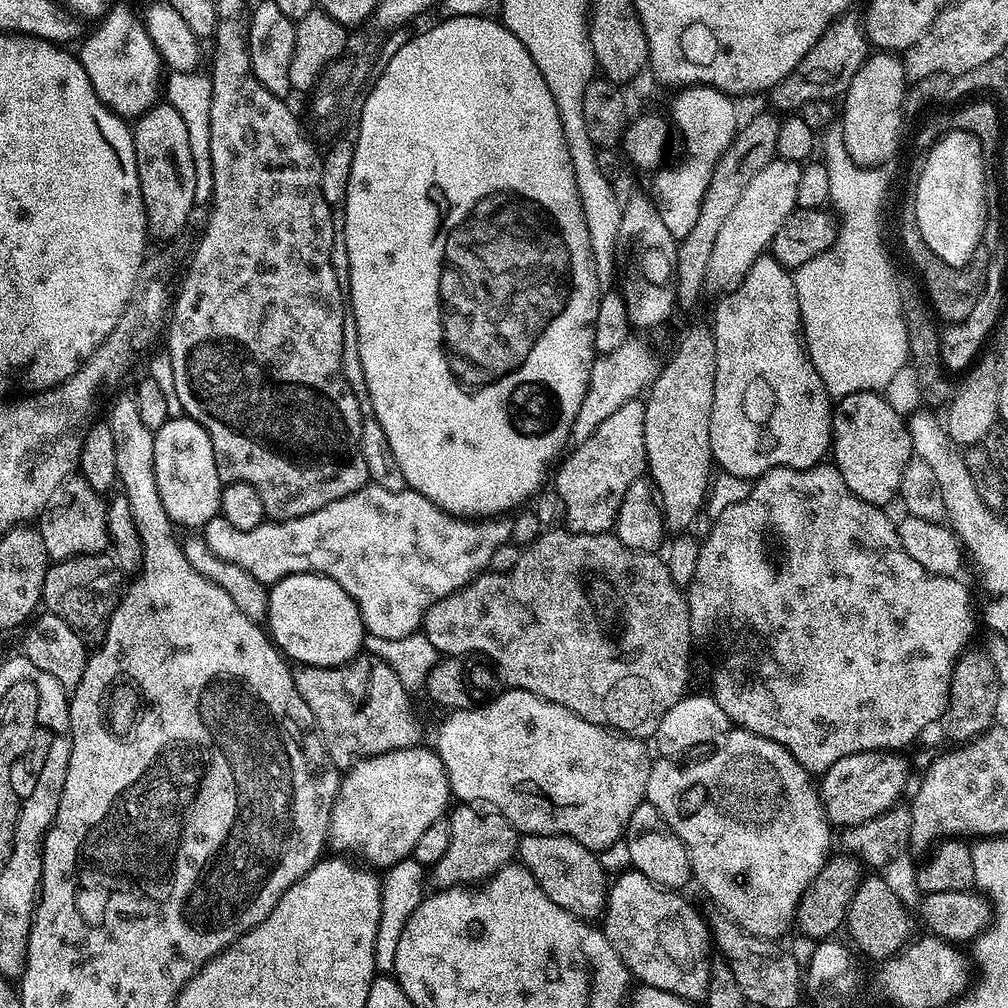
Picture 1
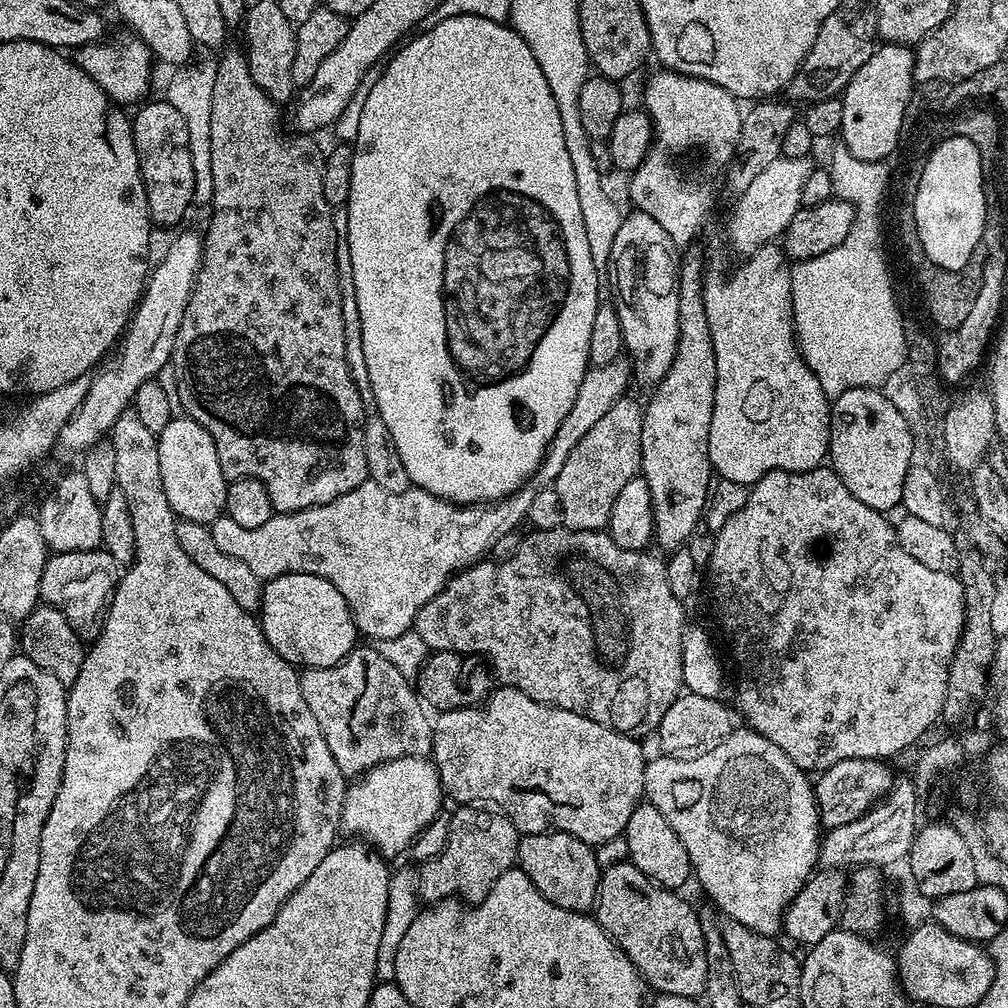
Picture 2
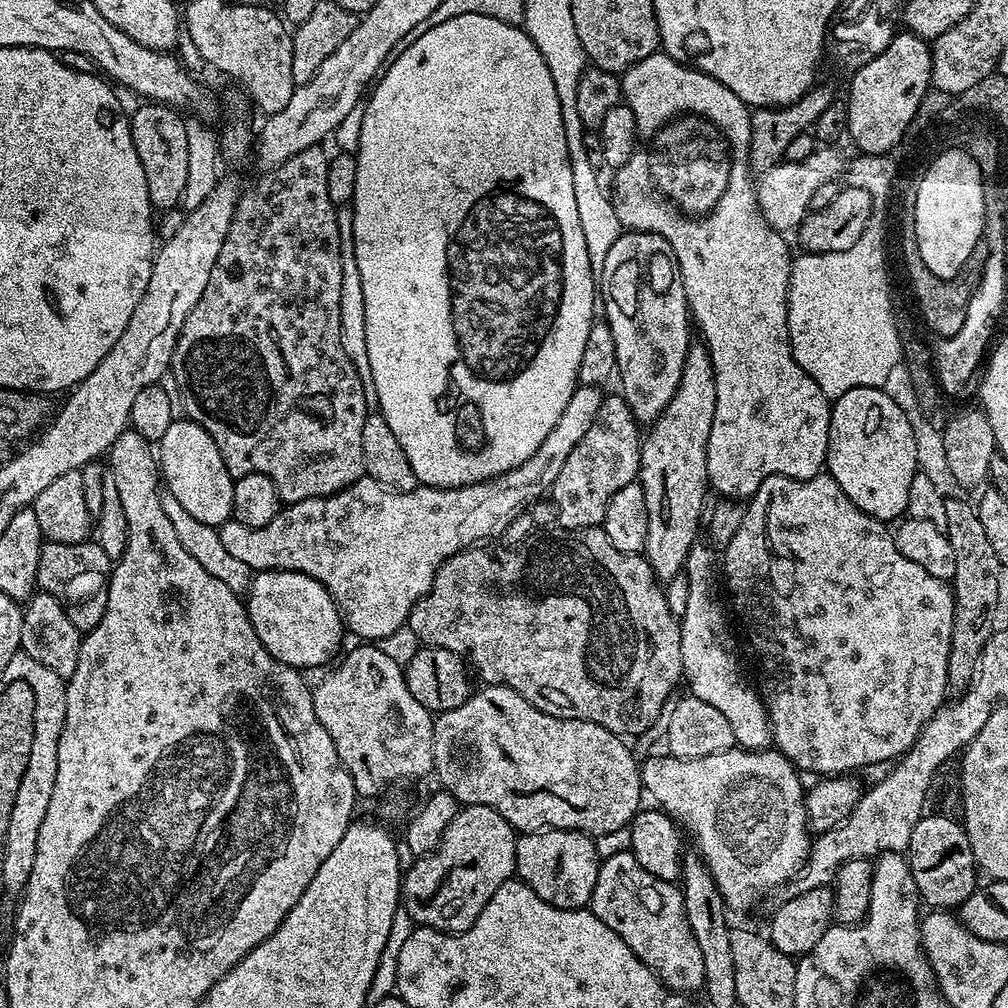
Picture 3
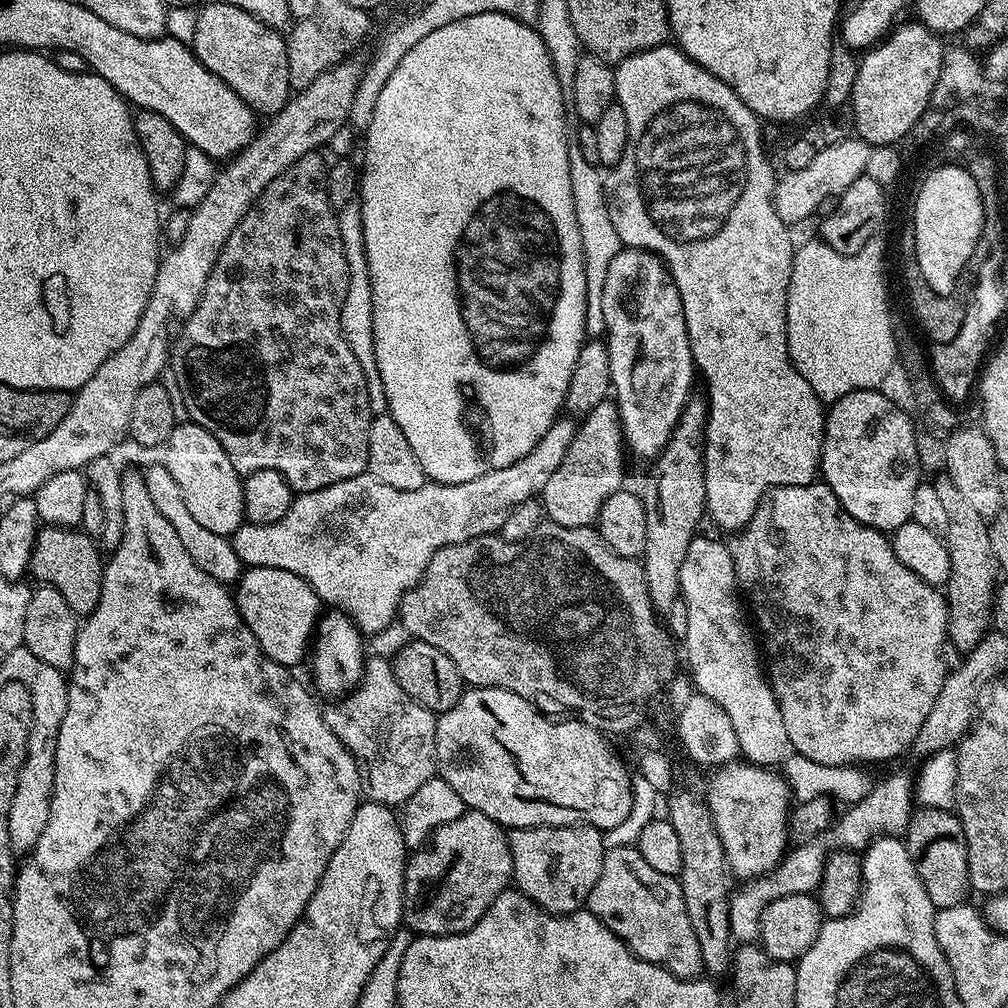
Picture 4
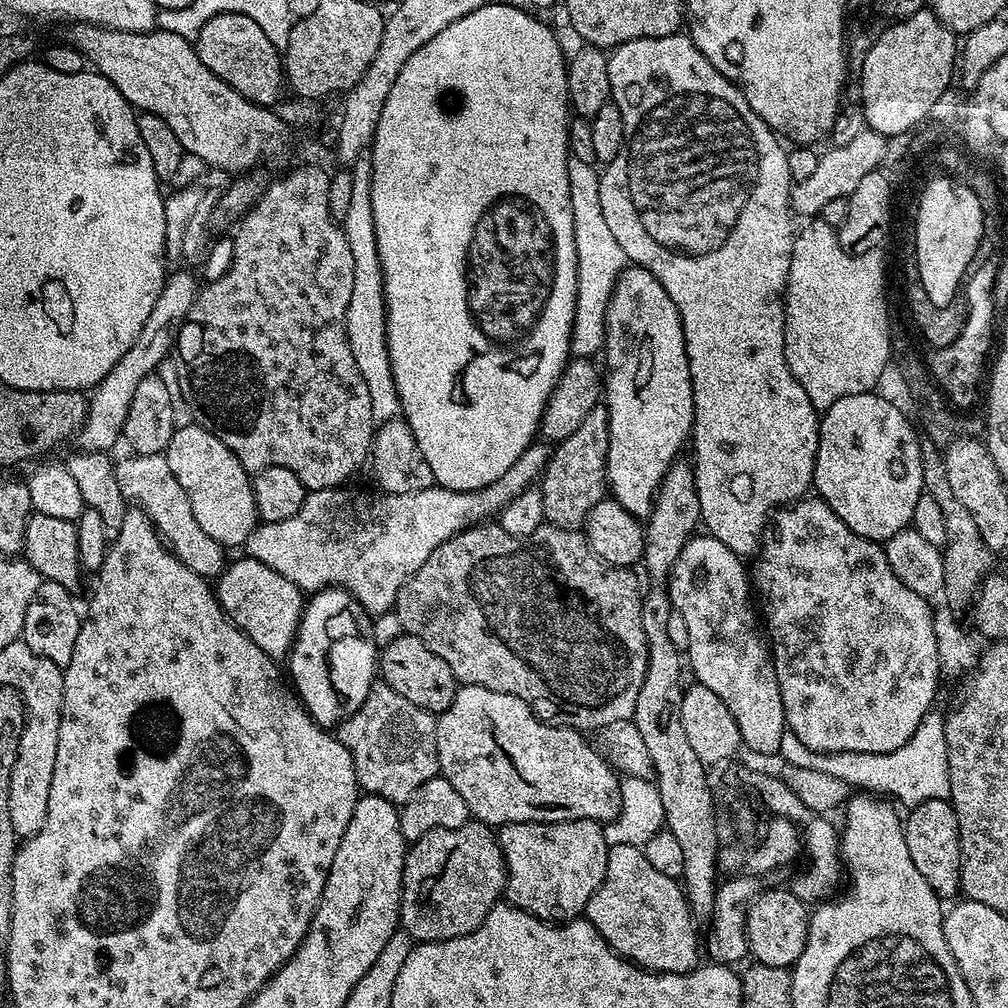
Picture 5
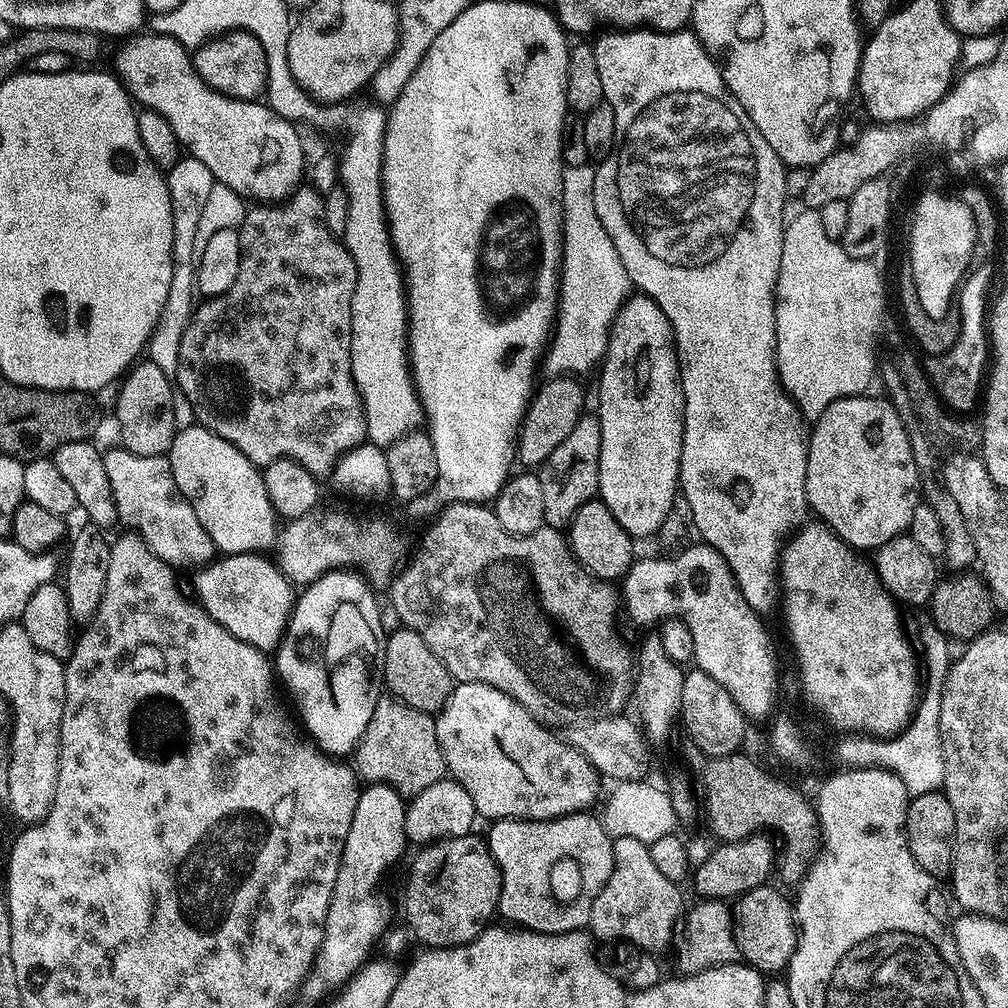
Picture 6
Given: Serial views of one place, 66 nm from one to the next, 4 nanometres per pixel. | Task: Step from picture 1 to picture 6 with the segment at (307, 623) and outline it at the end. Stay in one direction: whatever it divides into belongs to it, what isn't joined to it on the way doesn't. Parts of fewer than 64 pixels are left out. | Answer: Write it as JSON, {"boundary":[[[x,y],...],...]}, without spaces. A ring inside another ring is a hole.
{"boundary":[[[233,552],[213,559],[211,564],[195,573],[194,596],[198,603],[208,611],[210,618],[214,618],[214,622],[218,622],[226,630],[230,630],[234,638],[254,646],[262,653],[272,654],[279,648],[280,641],[284,638],[284,631],[288,629],[288,620],[292,617],[294,585],[280,573],[275,563],[269,557],[267,560],[266,557],[267,555],[254,552]]]}

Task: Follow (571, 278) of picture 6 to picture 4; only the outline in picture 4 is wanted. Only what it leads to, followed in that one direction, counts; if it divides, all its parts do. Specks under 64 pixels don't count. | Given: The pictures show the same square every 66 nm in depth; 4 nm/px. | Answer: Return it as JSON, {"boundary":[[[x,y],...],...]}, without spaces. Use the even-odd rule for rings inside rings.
{"boundary":[[[576,142],[569,143],[570,186],[574,190],[574,210],[578,214],[578,230],[582,234],[584,265],[586,266],[586,282],[588,283],[588,301],[586,302],[586,332],[589,337],[600,338],[605,335],[602,318],[602,286],[606,282],[606,270],[610,270],[610,262],[614,254],[622,247],[618,238],[618,230],[614,230],[614,222],[610,222],[608,199],[604,196],[604,176],[598,174],[597,166],[590,165],[582,158],[582,151]]]}

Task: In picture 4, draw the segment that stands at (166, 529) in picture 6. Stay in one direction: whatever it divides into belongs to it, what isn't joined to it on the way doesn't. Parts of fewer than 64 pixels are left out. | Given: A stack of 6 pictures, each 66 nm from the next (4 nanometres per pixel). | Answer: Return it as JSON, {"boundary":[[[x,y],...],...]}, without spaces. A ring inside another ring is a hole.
{"boundary":[[[156,462],[149,468],[145,467],[143,473],[146,490],[150,490],[150,498],[154,501],[154,506],[158,506],[159,512],[166,517],[166,522],[170,522],[170,526],[174,526],[174,530],[178,530],[178,538],[181,540],[182,546],[186,546],[186,554],[190,554],[190,558],[194,558],[195,564],[200,569],[206,570],[206,574],[210,574],[210,578],[214,578],[225,586],[235,585],[242,575],[242,565],[238,554],[234,554],[231,539],[222,534],[214,534],[214,530],[206,530],[206,526],[200,525],[195,520],[194,514],[190,514],[190,510],[186,506],[186,501],[182,499],[182,490],[178,490],[178,482],[174,482],[174,474],[170,474],[170,470],[163,462]]]}

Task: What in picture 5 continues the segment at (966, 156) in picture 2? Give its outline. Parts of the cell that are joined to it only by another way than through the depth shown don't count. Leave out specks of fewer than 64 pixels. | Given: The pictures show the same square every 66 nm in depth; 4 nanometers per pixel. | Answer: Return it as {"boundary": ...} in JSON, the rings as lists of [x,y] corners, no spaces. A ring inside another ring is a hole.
{"boundary":[[[948,180],[931,184],[920,207],[920,273],[924,284],[928,284],[928,296],[932,296],[936,304],[944,304],[944,300],[952,296],[960,272],[972,264],[975,251],[984,239],[981,225],[980,208],[976,208],[976,200],[972,200],[964,188],[948,184]]]}

